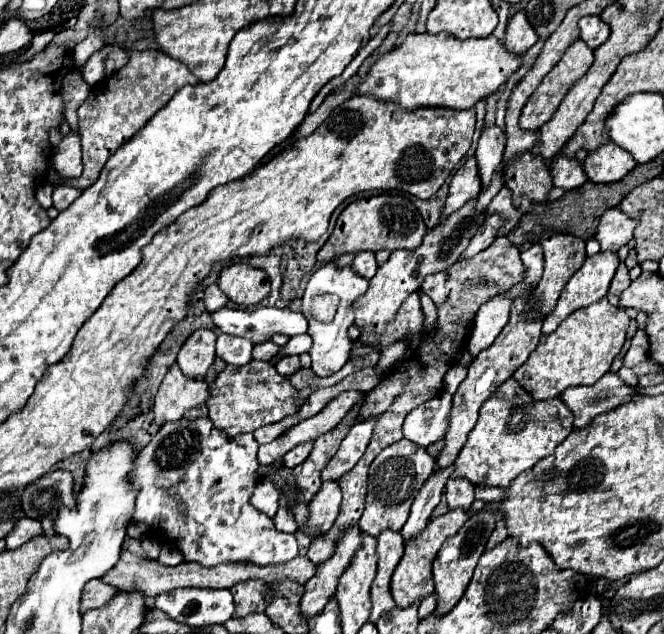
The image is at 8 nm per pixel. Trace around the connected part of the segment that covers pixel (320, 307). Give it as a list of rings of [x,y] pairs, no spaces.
[[[336,262],[320,266],[308,280],[302,296],[302,314],[310,322],[308,334],[312,336],[312,348],[308,350],[312,358],[312,372],[316,376],[332,376],[349,360],[353,341],[348,338],[348,328],[354,324],[354,300],[368,290],[368,280],[358,276],[350,266],[338,268]]]

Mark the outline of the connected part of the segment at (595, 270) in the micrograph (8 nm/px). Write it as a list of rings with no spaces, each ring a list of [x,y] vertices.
[[[598,252],[584,260],[580,270],[568,280],[564,286],[556,308],[544,318],[542,334],[550,334],[558,328],[558,324],[568,318],[572,312],[586,308],[598,300],[602,300],[608,292],[610,280],[620,264],[620,258],[614,252]]]

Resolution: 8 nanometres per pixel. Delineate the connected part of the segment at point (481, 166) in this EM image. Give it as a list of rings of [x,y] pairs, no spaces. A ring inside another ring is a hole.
[[[488,126],[482,130],[478,148],[476,148],[476,160],[478,160],[478,170],[480,170],[480,178],[484,186],[490,184],[492,174],[500,166],[504,146],[506,146],[506,134],[502,128]]]

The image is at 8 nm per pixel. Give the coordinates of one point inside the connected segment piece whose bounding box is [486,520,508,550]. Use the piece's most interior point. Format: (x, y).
(499, 535)

